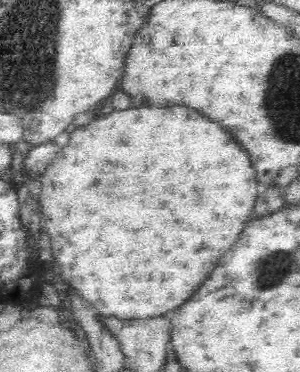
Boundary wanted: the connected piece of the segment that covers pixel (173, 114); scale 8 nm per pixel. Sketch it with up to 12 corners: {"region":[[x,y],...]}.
{"region":[[194,110],[78,128],[42,174],[62,280],[104,318],[188,302],[254,212]]}

